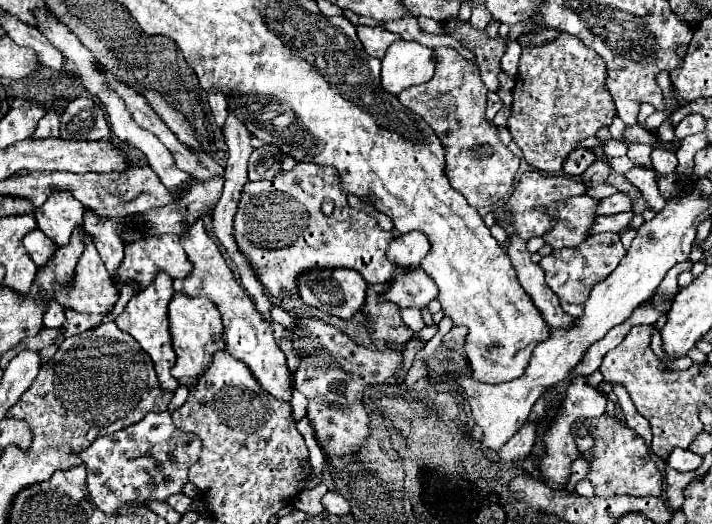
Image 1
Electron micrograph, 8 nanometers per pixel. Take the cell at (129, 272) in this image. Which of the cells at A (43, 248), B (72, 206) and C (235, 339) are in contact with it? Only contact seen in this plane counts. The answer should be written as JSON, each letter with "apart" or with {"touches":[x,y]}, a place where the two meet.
{"A":"apart","B":"apart","C":{"touches":[187,258]}}

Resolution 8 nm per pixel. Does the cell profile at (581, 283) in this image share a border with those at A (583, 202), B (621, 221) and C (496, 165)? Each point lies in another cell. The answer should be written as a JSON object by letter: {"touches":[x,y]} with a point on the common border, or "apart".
{"A":{"touches":[573,247]},"B":{"touches":[604,232]},"C":"apart"}

